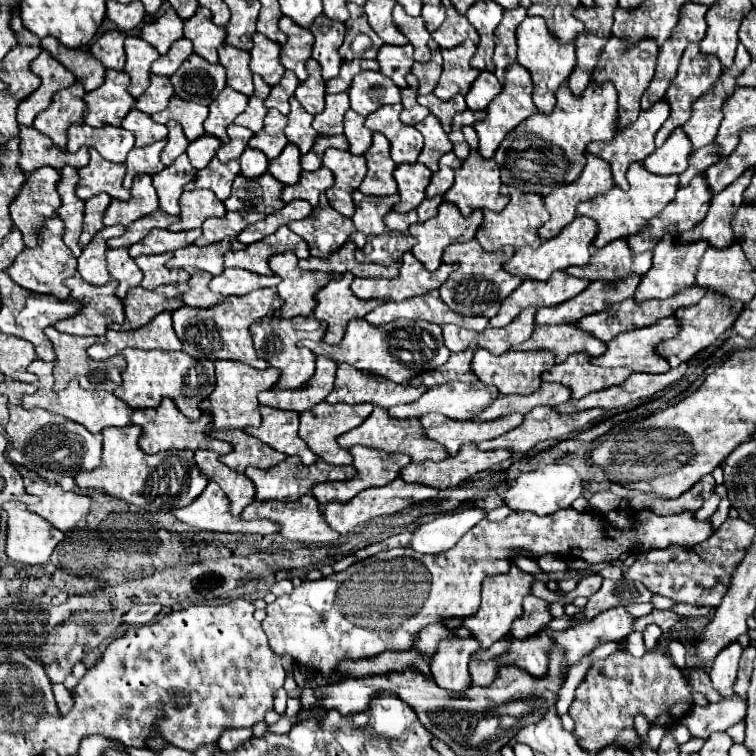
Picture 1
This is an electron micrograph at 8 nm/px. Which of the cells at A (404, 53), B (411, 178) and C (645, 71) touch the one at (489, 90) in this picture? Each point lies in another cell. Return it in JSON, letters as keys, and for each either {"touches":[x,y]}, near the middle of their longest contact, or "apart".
{"A":"apart","B":"apart","C":"apart"}

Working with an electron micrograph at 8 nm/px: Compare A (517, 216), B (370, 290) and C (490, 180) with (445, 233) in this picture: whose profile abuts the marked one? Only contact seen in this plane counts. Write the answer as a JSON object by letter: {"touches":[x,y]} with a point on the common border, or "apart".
{"A":{"touches":[481,223]},"B":{"touches":[423,264]},"C":{"touches":[459,209]}}

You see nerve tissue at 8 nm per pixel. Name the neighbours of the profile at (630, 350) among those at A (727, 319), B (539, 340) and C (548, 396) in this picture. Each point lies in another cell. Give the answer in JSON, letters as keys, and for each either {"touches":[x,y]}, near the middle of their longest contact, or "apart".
{"A":{"touches":[667,339]},"B":{"touches":[602,353]},"C":"apart"}

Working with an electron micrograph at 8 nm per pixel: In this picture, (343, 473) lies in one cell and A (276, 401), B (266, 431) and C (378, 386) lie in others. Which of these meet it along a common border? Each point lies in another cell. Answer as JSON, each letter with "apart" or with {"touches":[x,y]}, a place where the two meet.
{"A":"apart","B":{"touches":[301,460]},"C":"apart"}

